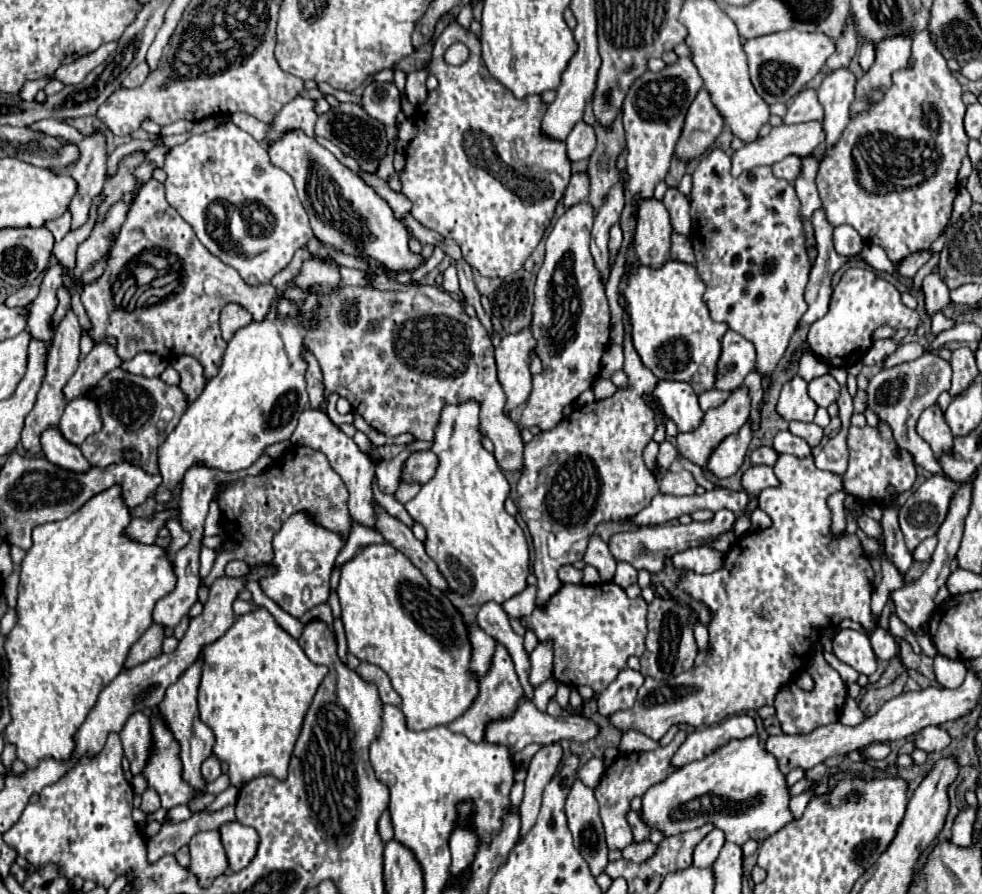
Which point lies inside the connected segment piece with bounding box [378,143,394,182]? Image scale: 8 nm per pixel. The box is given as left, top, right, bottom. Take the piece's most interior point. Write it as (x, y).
(386, 170)

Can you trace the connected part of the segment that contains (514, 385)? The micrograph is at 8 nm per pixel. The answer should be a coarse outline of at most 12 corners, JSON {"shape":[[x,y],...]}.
{"shape":[[530,330],[504,336],[496,348],[504,412],[532,390]]}

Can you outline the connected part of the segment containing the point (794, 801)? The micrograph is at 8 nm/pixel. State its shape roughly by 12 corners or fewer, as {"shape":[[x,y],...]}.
{"shape":[[814,788],[790,798],[790,812],[794,820],[800,818]]}

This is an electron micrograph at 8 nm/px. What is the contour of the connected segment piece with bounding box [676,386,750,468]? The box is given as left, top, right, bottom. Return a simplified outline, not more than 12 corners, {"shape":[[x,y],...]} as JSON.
{"shape":[[740,386],[702,424],[676,436],[678,454],[700,468],[750,412]]}

